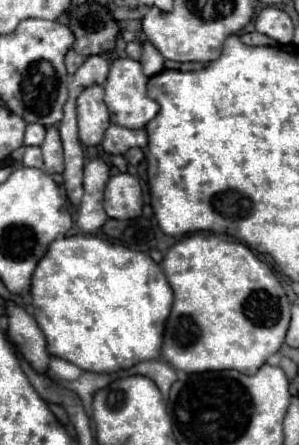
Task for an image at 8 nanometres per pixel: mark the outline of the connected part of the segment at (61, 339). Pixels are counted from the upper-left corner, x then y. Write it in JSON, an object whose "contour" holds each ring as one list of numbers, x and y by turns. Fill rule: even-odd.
{"contour":[[75,234,73,236,65,236,65,238,57,238,49,244,45,256,39,260,33,278,31,278,31,304,35,308,35,320,39,324,39,328,43,330,45,338,47,338,47,352,51,356,69,360,73,364,77,364,83,370,91,370,91,372,115,372,115,370,125,370,129,366,133,366,135,362,141,360,149,360,149,358,159,358,159,346,161,346,161,334,165,330,165,318,169,316,171,304,173,304,173,290,163,274,163,270,159,268,159,264,155,264,145,252,129,248,119,242,113,242,97,235,92,234]]}

